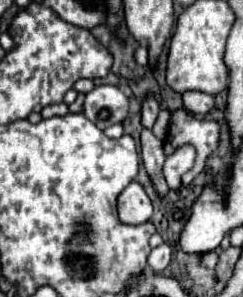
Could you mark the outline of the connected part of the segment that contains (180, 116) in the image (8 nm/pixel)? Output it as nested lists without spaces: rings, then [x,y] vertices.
[[[182,108],[172,112],[168,134],[164,140],[164,154],[172,154],[184,144],[192,144],[196,148],[196,162],[192,170],[184,174],[184,184],[190,184],[202,172],[206,158],[218,146],[218,132],[220,126],[214,120],[198,120]]]

